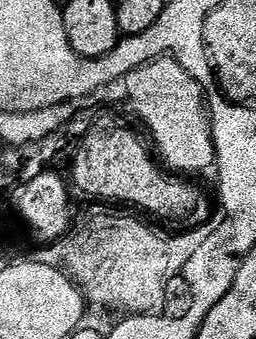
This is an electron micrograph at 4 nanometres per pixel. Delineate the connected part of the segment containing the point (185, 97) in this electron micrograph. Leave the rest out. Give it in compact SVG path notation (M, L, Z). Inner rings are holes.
M170 56L167 61L160 61L160 64L156 64L149 68L146 68L144 64L141 64L140 67L134 70L133 73L129 73L125 76L123 79L123 87L125 86L125 92L127 95L129 95L129 104L135 111L137 111L138 118L141 119L151 131L153 131L153 140L155 143L157 143L157 148L159 151L161 151L162 158L165 159L163 164L166 169L172 170L177 174L184 174L183 172L205 172L208 170L208 168L210 171L210 169L212 169L217 162L217 147L213 145L213 126L207 125L205 111L202 111L202 105L207 100L205 90L202 88L201 83L196 81L190 72L186 70L179 61L176 60L175 63L171 64L170 61L172 58L173 57Z

